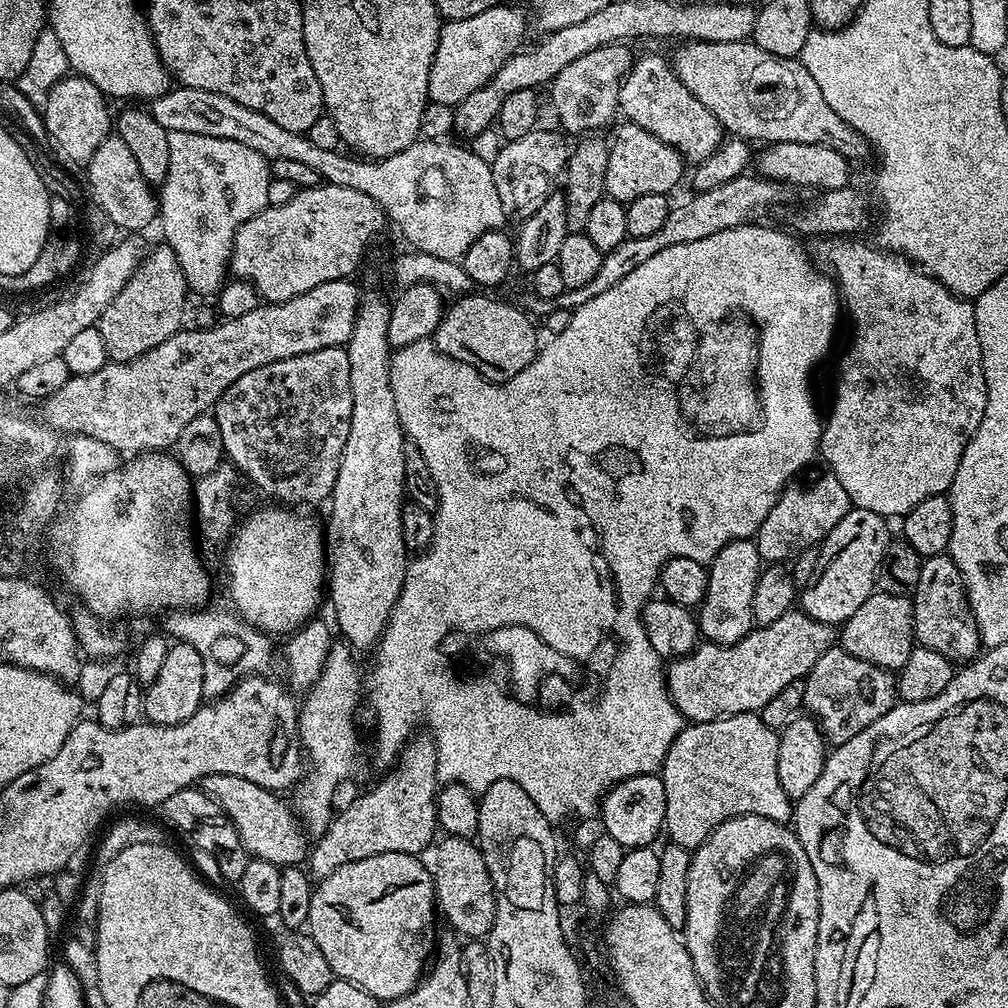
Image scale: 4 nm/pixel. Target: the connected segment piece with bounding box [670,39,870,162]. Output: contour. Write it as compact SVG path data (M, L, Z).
M751 39L739 40L738 42L708 42L706 40L689 40L681 43L681 48L673 56L670 56L672 69L676 71L676 77L718 118L718 122L724 128L725 133L733 137L749 142L761 140L761 145L777 144L778 142L810 142L830 146L838 150L838 154L847 156L849 161L864 159L870 145L866 137L854 126L842 122L838 114L822 98L821 87L814 82L814 77L800 63L799 59L791 56L775 56L762 46L752 43Z

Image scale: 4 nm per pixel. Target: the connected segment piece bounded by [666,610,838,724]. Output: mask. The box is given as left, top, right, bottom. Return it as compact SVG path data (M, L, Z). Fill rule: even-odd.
M793 610L782 614L778 622L753 627L746 638L733 644L697 643L688 655L677 656L667 665L668 696L685 721L697 724L743 712L759 713L766 702L770 702L770 698L776 697L784 687L790 686L790 682L803 680L814 662L818 662L818 658L822 658L822 654L833 647L837 636L837 629L833 625L823 624L810 618L805 612Z

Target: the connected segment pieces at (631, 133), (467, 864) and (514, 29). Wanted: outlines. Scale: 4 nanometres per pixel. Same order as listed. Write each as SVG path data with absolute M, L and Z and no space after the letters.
M621 123L616 137L611 137L606 162L607 199L617 200L626 206L634 198L642 198L642 194L672 194L684 176L686 161L674 146L662 142L650 130L642 130L637 124Z
M444 836L435 845L435 852L436 902L443 919L445 916L453 928L449 929L464 938L487 937L496 917L496 891L494 882L490 882L490 870L486 870L486 858L482 858L479 847L471 839L457 836Z
M508 2L482 10L482 14L474 14L474 18L447 21L441 27L434 62L430 66L429 101L453 106L460 104L466 94L474 94L474 90L490 82L504 61L524 44L523 40L524 12L511 8Z

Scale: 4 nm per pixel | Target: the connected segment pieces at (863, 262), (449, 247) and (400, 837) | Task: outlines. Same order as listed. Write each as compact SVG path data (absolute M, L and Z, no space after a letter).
M824 238L819 242L820 256L826 263L832 264L831 271L842 297L846 316L852 319L852 345L840 364L840 381L836 384L836 401L832 404L832 417L826 420L820 433L819 455L824 456L823 463L838 474L838 482L846 489L855 507L862 510L874 510L874 514L885 518L903 518L918 502L926 502L931 496L943 496L951 489L954 474L958 474L958 462L962 462L962 450L970 442L974 430L982 422L986 410L986 378L982 366L982 346L978 342L975 307L967 299L955 296L941 280L935 280L923 268L912 263L907 256L898 252L889 252L875 243L863 244L860 238Z
M173 86L166 94L151 101L150 111L158 126L170 132L182 134L202 134L206 138L226 138L234 142L242 142L242 146L250 146L250 150L258 150L268 161L278 158L290 158L293 162L303 162L309 166L327 184L345 186L347 189L361 191L374 202L380 204L385 217L400 227L400 232L409 240L411 247L417 252L434 254L434 258L446 258L459 261L466 250L482 234L503 229L506 209L495 189L494 174L489 161L478 158L471 147L460 144L448 144L447 139L426 140L417 138L406 150L398 150L398 154L388 156L384 160L373 161L359 158L349 153L342 154L338 150L323 150L310 142L303 132L286 130L278 126L266 114L258 114L258 110L250 110L250 106L242 106L242 102L234 102L234 98L226 98L226 94L214 94L210 90Z
M413 735L395 757L392 773L377 788L362 793L341 812L339 809L327 830L319 835L317 840L320 841L311 845L306 864L317 881L334 874L334 870L338 870L338 866L346 866L346 862L358 862L362 858L374 858L374 854L391 852L420 856L428 847L428 851L433 847L438 836L436 763L440 755L431 735L423 735Z

